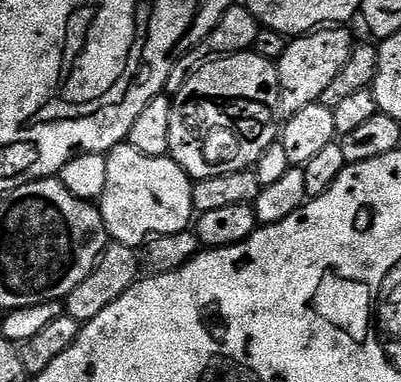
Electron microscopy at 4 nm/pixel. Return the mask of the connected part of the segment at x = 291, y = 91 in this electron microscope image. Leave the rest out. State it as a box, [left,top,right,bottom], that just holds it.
[277,28,353,116]

